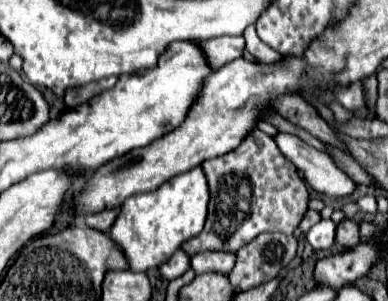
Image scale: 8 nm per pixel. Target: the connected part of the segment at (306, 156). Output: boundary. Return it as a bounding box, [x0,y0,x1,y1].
[276,134,356,198]

